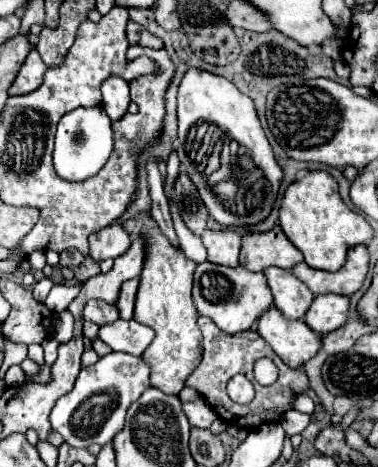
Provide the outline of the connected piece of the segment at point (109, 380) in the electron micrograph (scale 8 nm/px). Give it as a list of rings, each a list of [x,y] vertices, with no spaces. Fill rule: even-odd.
[[[109,353],[95,365],[81,369],[73,391],[55,403],[51,411],[51,425],[71,447],[87,449],[93,443],[111,443],[111,439],[123,429],[129,405],[139,399],[147,387],[149,367],[141,357],[131,357],[129,353]]]

